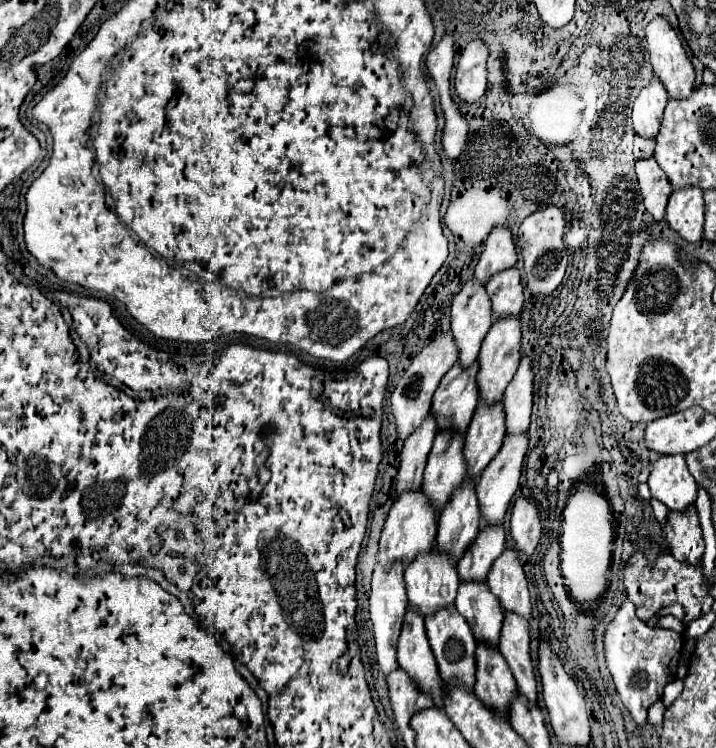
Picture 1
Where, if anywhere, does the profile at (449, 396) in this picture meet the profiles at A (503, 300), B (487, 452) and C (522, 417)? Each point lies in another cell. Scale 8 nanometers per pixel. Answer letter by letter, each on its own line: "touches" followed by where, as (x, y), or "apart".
A: apart
B: touches (472, 417)
C: apart

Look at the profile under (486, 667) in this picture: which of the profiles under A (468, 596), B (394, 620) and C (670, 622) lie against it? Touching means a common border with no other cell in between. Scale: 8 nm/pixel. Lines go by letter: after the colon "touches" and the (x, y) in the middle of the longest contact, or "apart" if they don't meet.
A: touches (486, 644)
B: apart
C: apart

